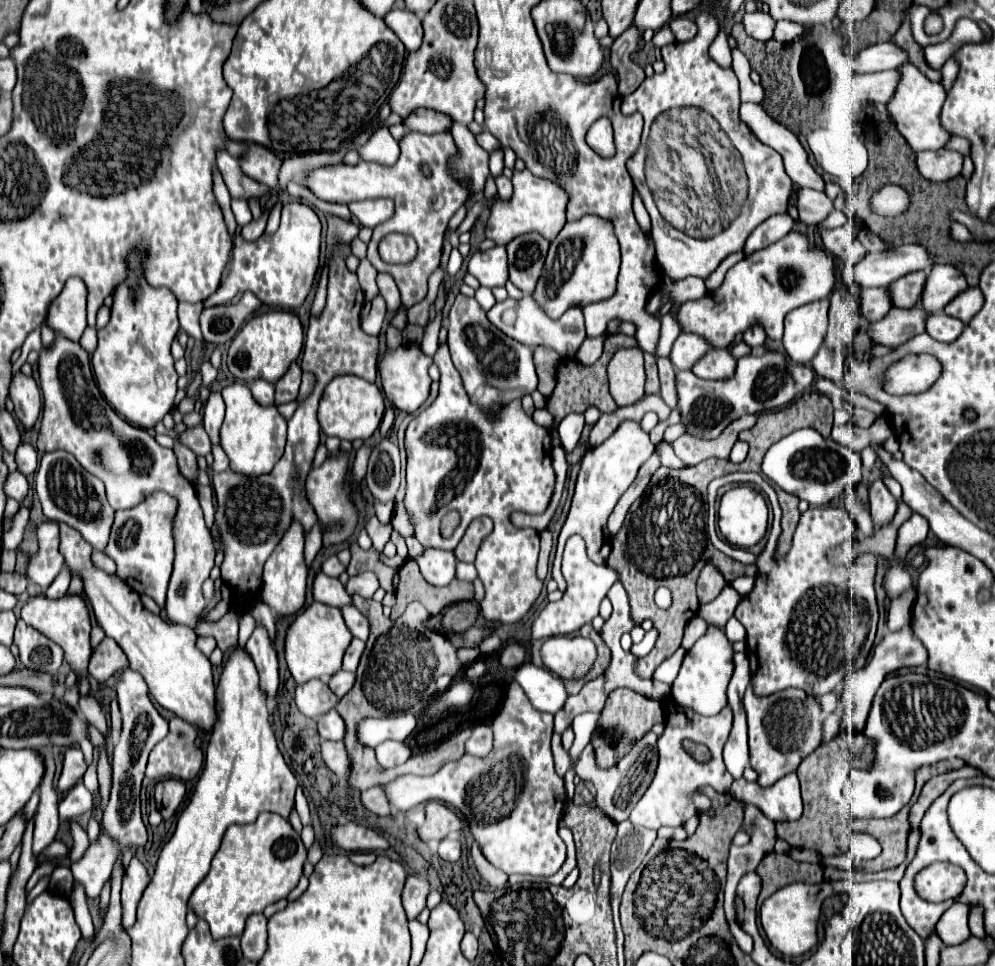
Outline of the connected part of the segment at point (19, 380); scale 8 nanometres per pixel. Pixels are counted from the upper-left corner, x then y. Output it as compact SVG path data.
M16 372L10 382L10 400L14 402L16 418L26 428L32 428L42 408L42 396L36 380L32 376L24 376L22 372Z

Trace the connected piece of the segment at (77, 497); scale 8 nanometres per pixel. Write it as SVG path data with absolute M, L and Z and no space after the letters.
M64 450L46 452L40 460L40 468L34 474L34 484L36 484L36 492L38 492L38 498L40 498L44 516L48 520L70 524L96 550L102 550L108 544L114 510L110 508L110 504L106 500L104 484L102 484L102 480L98 480L90 472L86 472L74 460L72 454L68 454Z

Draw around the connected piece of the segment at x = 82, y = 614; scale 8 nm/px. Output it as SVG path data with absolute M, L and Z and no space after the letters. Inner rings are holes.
M66 594L56 600L48 600L46 596L34 596L30 598L22 608L22 620L26 624L32 624L36 630L40 630L44 636L54 640L64 650L64 660L70 664L72 672L80 678L78 694L88 696L90 694L90 682L88 682L88 660L92 654L90 648L90 612L80 594Z

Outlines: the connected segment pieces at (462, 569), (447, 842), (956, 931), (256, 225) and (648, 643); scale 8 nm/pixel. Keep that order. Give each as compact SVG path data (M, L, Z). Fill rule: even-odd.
M458 562L456 574L458 574L460 580L468 580L468 582L474 582L478 578L478 572L476 572L474 564L464 564L464 562Z
M444 838L438 846L438 856L446 862L460 860L460 854L462 854L462 848L460 848L460 842L456 838Z
M954 902L938 920L936 924L936 932L938 936L948 944L960 944L970 936L970 928L968 928L968 906Z
M268 208L262 212L262 216L260 216L258 220L252 220L250 224L246 224L246 226L242 228L242 236L244 236L246 240L250 240L250 242L258 240L258 238L264 234L266 220L268 220Z
M650 630L650 632L646 632L646 636L642 638L640 644L632 644L630 652L634 656L646 656L654 648L654 642L656 642L656 630Z

